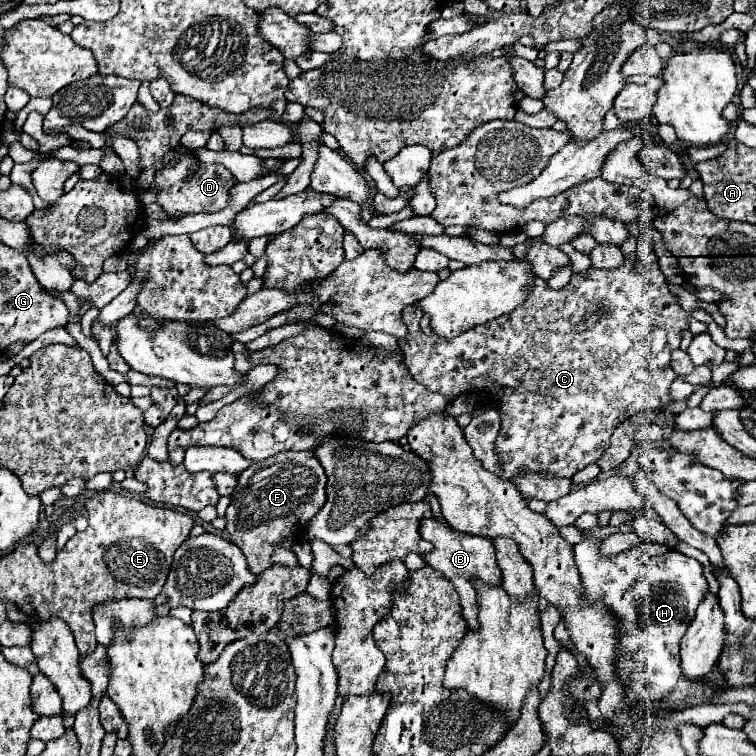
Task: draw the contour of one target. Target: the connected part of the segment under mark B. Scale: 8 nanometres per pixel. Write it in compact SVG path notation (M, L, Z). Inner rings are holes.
M427 520L427 522L423 522L421 524L421 538L433 542L433 546L435 546L435 550L425 556L427 564L431 568L439 570L443 574L443 578L447 578L453 584L453 588L459 594L461 608L463 608L463 618L467 620L467 626L471 630L479 630L479 620L477 620L479 604L477 604L477 592L475 592L473 578L477 578L477 580L481 580L483 584L489 584L489 586L501 586L503 584L501 568L497 566L497 560L495 560L493 542L489 538L483 538L483 536L459 534L459 532L451 530L441 520Z

